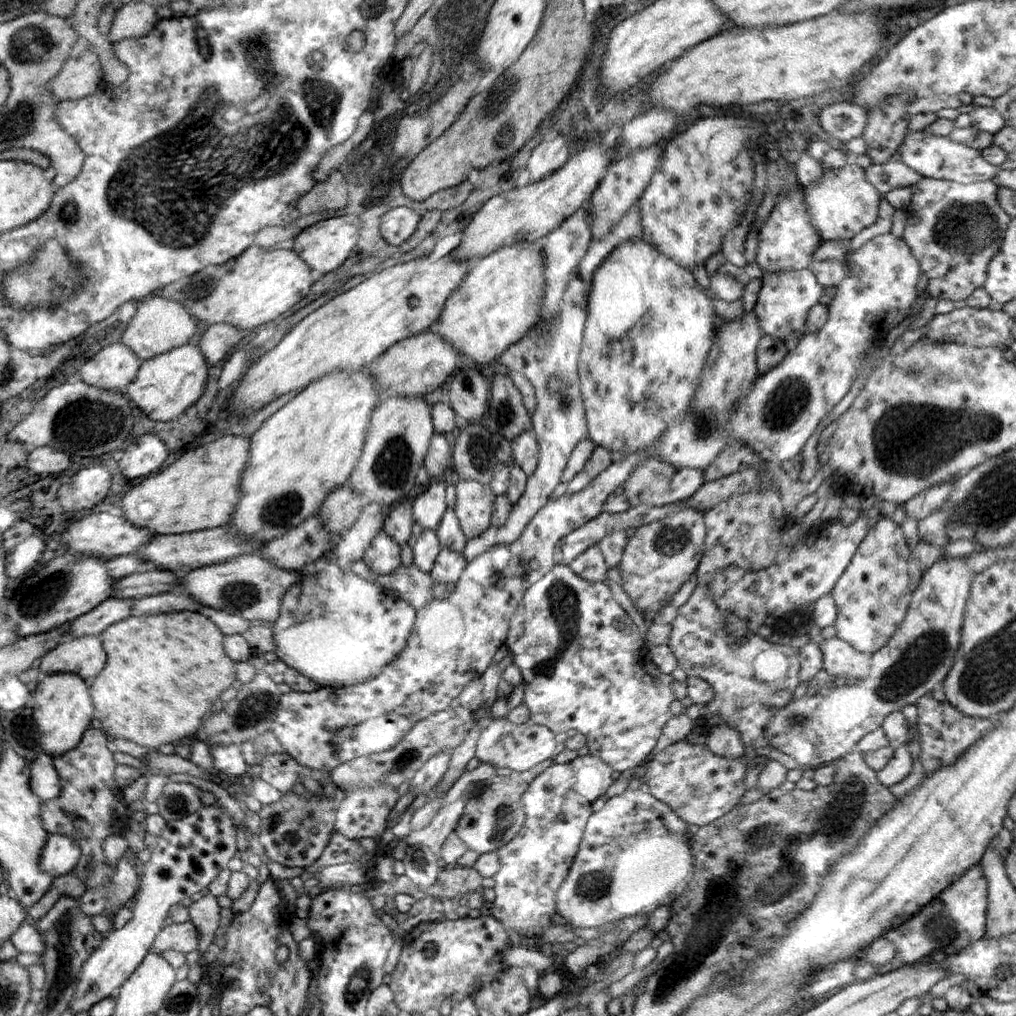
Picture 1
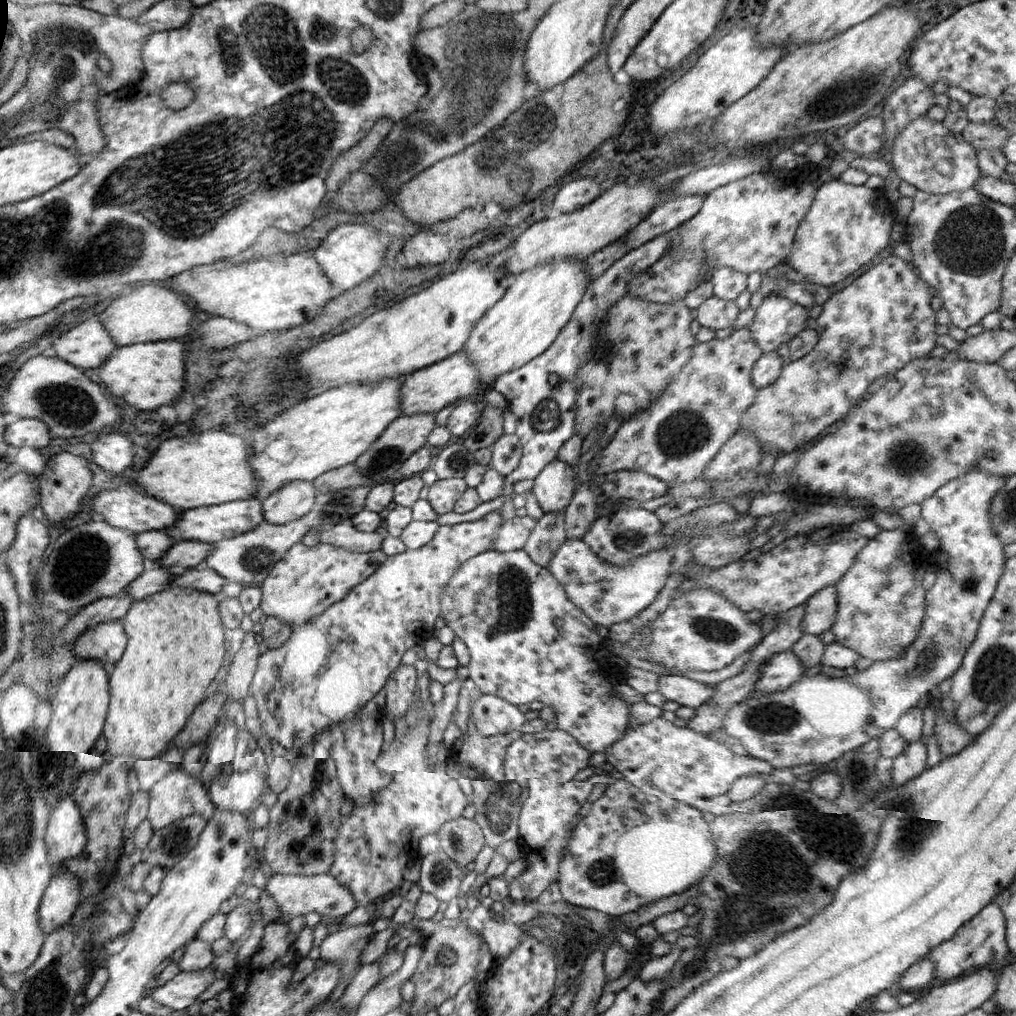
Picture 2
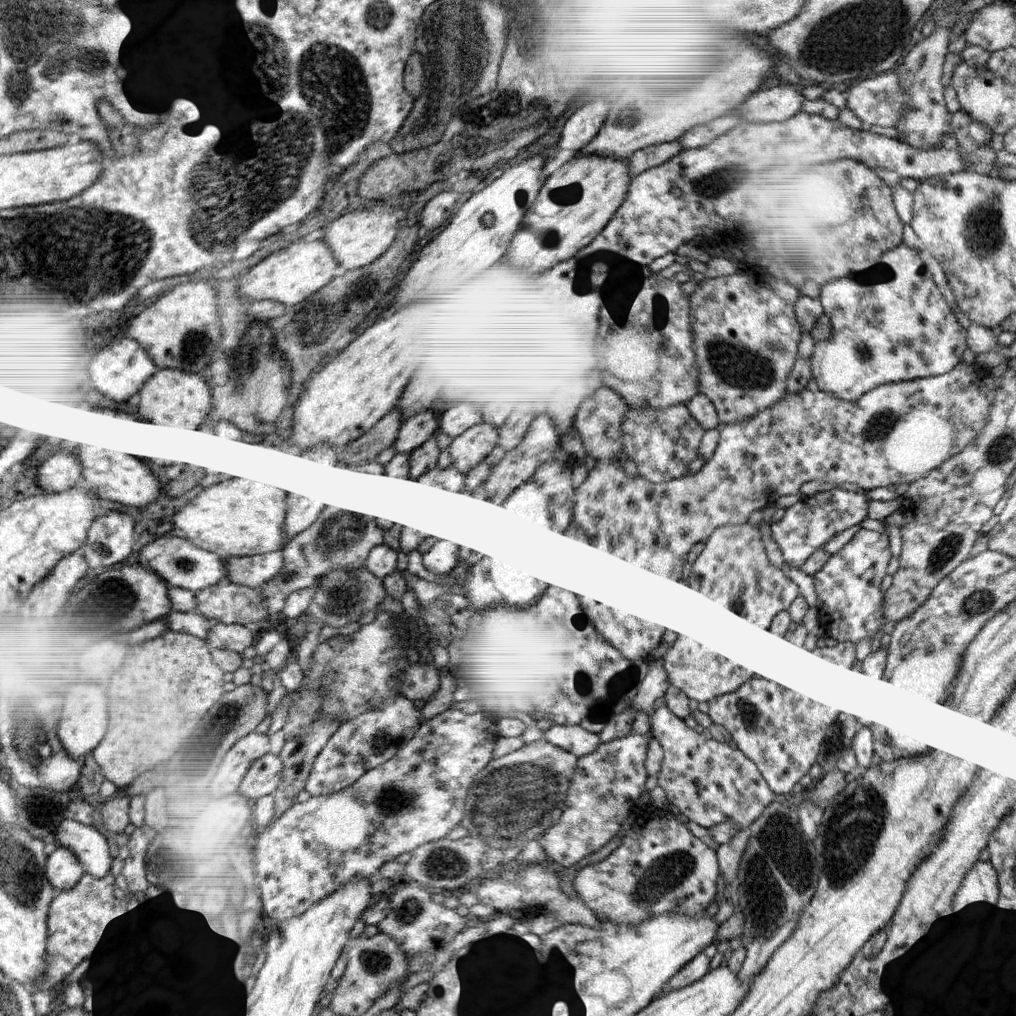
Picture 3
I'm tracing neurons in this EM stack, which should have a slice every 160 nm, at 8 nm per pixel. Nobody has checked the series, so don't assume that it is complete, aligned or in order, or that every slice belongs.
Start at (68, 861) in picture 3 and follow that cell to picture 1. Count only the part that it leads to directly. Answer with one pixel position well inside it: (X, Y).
(61, 854)

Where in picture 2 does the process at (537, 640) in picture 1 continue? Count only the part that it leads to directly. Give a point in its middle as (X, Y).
(527, 639)

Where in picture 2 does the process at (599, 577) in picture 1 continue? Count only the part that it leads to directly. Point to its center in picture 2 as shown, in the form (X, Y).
(548, 535)

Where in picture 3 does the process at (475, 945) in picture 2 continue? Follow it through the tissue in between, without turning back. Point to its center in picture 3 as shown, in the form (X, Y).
(374, 962)

